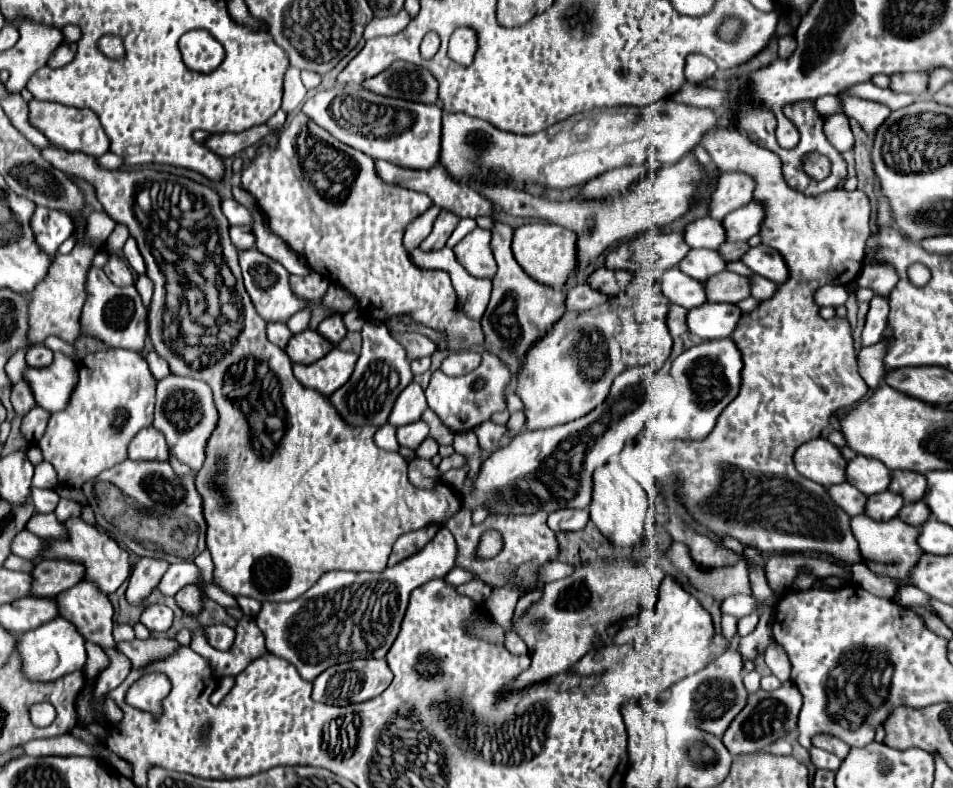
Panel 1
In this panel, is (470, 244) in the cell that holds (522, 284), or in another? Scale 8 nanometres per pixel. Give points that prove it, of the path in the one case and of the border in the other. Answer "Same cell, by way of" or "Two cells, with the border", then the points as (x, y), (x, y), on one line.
Two cells, with the border (491, 230), (490, 248), (492, 249), (492, 254), (494, 255), (497, 264), (497, 272), (492, 279)

